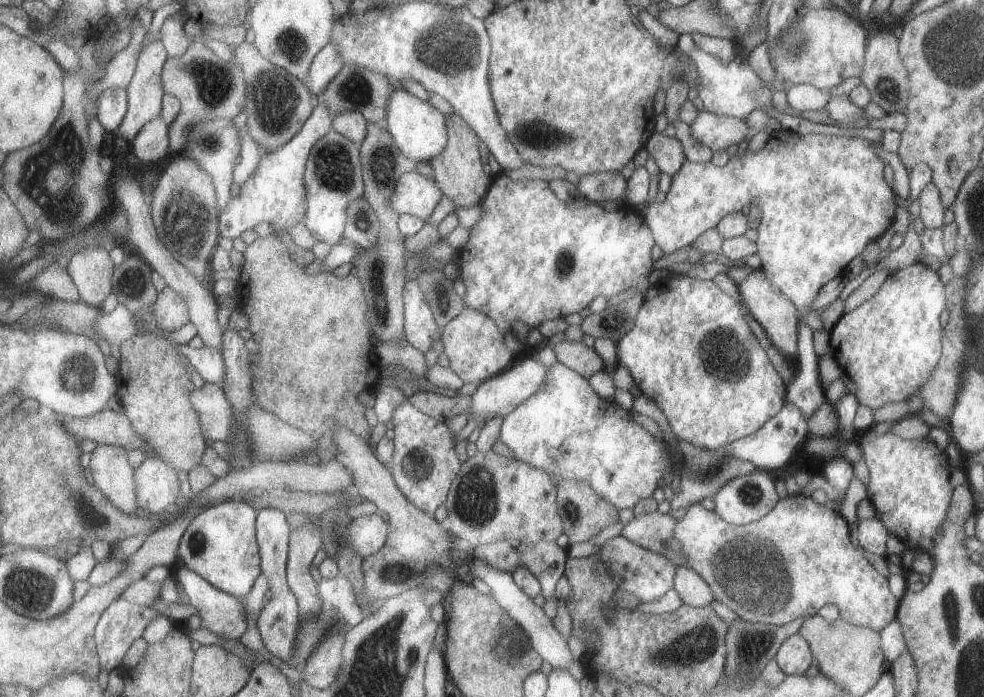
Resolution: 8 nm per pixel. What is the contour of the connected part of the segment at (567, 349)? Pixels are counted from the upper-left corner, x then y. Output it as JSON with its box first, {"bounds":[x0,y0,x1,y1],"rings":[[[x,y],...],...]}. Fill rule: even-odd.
{"bounds":[553,340,605,379],"rings":[[[566,340],[553,349],[559,361],[576,370],[583,378],[590,379],[605,368],[603,359],[595,352],[594,348],[589,348],[583,341],[570,342]]]}

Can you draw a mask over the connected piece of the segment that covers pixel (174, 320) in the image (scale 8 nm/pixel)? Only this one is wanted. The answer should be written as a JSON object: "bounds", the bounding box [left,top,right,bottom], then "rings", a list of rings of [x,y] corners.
{"bounds":[155,286,191,332],"rings":[[[170,286],[160,292],[155,303],[155,318],[164,331],[176,332],[182,330],[191,321],[189,305],[180,294]]]}

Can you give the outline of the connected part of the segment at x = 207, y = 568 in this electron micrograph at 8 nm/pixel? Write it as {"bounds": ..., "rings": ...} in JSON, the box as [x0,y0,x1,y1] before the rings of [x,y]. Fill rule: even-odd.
{"bounds":[179,497,263,598],"rings":[[[242,497],[215,505],[200,514],[188,528],[179,553],[180,561],[226,593],[246,598],[263,574],[259,544],[259,514]]]}

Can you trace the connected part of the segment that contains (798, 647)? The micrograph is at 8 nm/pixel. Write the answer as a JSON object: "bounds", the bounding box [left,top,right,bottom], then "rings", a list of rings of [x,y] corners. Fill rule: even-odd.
{"bounds":[775,633,813,675],"rings":[[[797,633],[791,635],[778,650],[775,660],[782,672],[788,675],[802,675],[812,666],[813,655],[808,642]]]}

